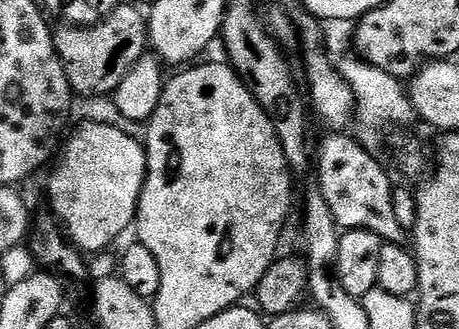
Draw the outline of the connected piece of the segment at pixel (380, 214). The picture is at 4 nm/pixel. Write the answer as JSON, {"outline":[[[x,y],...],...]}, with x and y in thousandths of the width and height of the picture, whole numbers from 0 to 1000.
{"outline":[[[734,395],[715,407],[702,438],[695,438],[691,468],[693,568],[719,626],[736,690],[747,699],[808,699],[841,739],[876,745],[885,733],[887,699],[863,672],[858,562],[845,529],[776,416],[765,419],[756,413],[758,404]]]}

